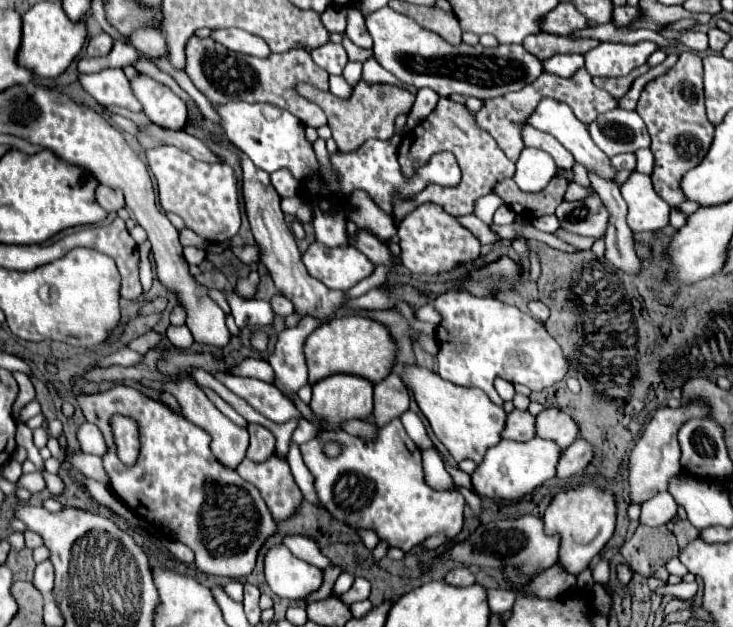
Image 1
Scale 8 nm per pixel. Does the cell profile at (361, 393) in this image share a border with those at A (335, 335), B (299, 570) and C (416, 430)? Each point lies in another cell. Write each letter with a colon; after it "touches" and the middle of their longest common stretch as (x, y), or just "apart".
A: touches (345, 373)
B: apart
C: apart

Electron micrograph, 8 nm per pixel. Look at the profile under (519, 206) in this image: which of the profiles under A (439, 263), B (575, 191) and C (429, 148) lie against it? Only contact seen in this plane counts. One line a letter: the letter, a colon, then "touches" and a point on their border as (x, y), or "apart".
A: apart
B: touches (564, 192)
C: touches (499, 182)

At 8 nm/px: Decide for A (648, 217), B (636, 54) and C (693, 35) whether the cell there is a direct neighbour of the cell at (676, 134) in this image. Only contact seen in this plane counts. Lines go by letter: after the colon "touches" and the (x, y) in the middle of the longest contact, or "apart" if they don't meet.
A: touches (658, 194)
B: apart
C: touches (695, 52)

